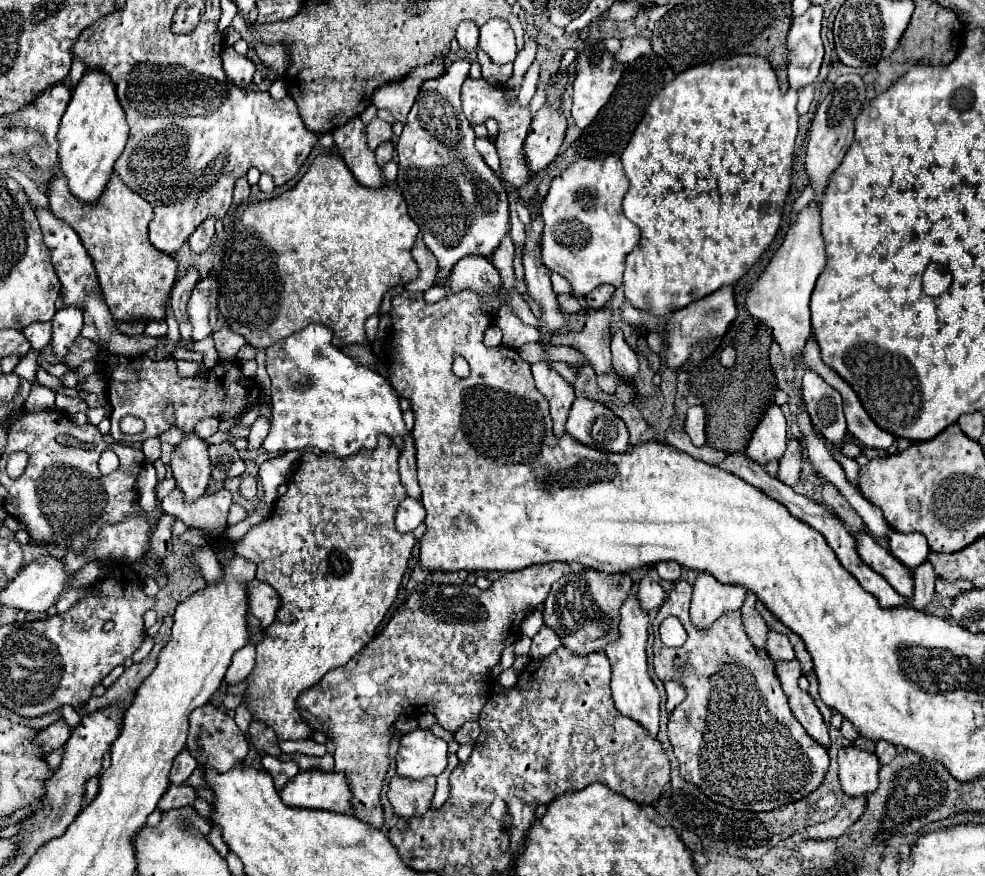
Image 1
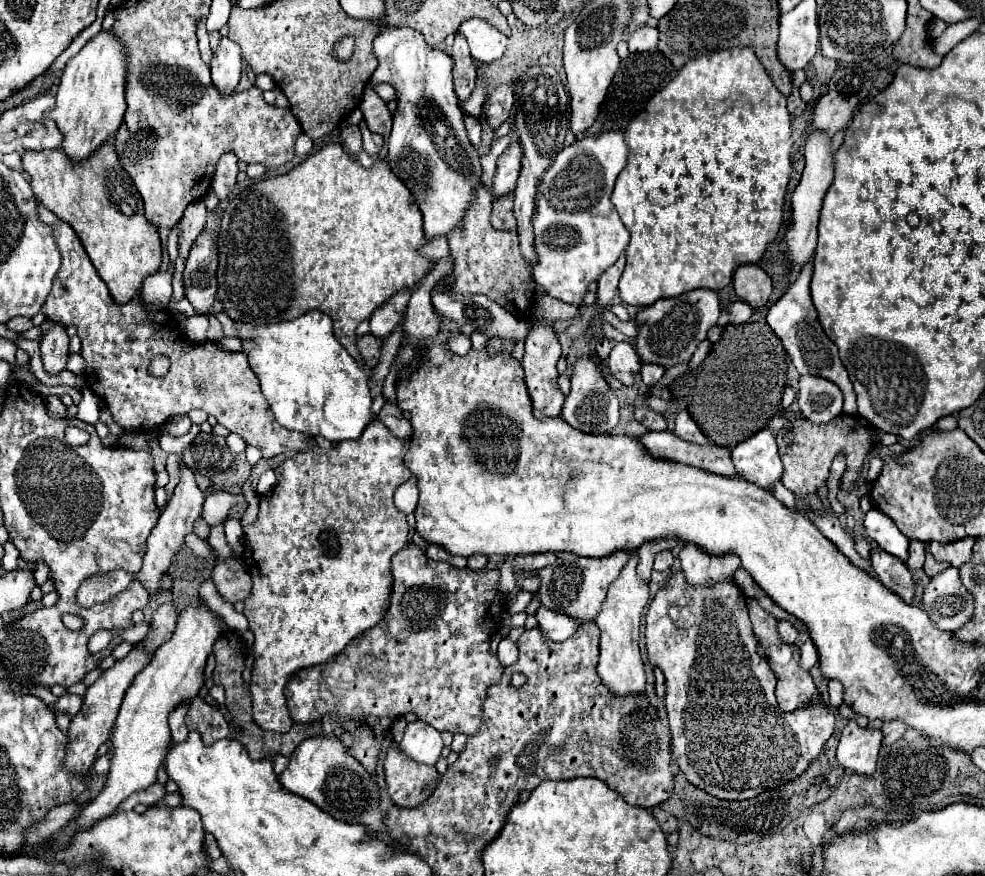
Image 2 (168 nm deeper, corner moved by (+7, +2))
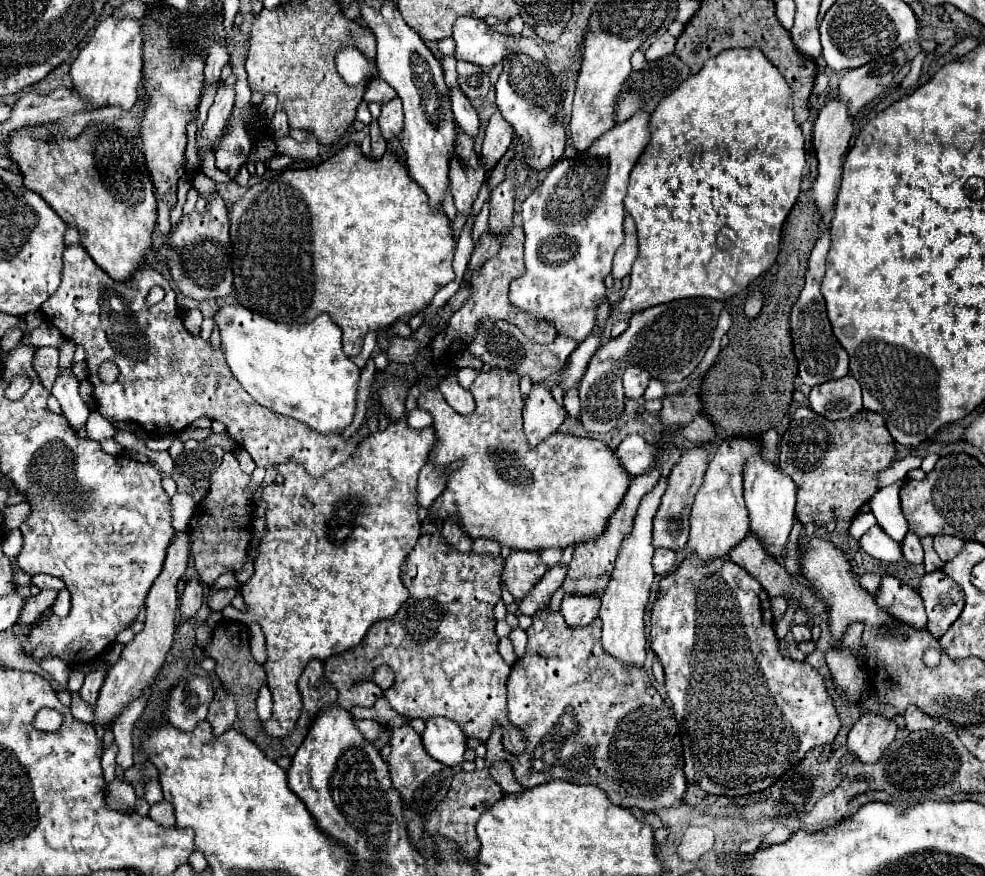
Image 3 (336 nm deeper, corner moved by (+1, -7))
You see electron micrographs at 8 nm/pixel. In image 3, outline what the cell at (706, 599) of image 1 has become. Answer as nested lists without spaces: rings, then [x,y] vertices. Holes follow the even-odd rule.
[[[727,439],[715,451],[709,469],[705,473],[705,481],[695,497],[691,507],[691,531],[687,547],[695,553],[703,563],[707,559],[729,559],[733,547],[737,547],[749,533],[749,517],[743,503],[743,463],[747,457],[759,453],[763,449],[761,441],[755,439]]]

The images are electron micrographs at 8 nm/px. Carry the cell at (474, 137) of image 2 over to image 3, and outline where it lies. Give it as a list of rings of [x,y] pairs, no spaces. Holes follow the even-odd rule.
[[[453,89],[451,91],[451,103],[453,103],[453,115],[455,115],[455,121],[461,129],[465,129],[465,133],[469,133],[469,137],[477,137],[479,133],[479,117],[477,117],[477,111],[471,107],[469,99],[459,91],[459,89]]]

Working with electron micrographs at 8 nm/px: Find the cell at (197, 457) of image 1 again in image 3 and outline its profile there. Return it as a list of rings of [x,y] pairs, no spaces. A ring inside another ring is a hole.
[[[189,529],[183,533],[175,533],[171,545],[167,547],[167,557],[163,563],[163,569],[159,573],[159,577],[153,581],[149,595],[147,595],[147,621],[145,621],[145,629],[141,633],[135,635],[135,639],[123,647],[123,653],[119,657],[119,661],[109,667],[107,675],[105,675],[105,683],[99,691],[99,699],[95,705],[95,721],[93,725],[101,725],[103,729],[109,729],[111,723],[115,719],[119,719],[119,715],[137,699],[141,697],[147,689],[149,689],[149,681],[153,683],[155,677],[159,675],[167,651],[173,645],[173,635],[175,635],[175,609],[177,609],[177,581],[183,577],[185,569],[187,569],[187,561],[189,561],[189,551],[191,551],[191,533]]]

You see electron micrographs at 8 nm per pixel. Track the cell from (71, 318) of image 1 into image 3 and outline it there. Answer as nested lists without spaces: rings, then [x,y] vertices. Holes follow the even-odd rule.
[[[61,369],[59,377],[51,389],[51,393],[57,397],[57,401],[61,403],[63,409],[63,417],[69,421],[69,425],[77,431],[85,425],[87,415],[89,415],[89,407],[87,403],[81,399],[79,395],[79,381],[73,375],[73,369]]]

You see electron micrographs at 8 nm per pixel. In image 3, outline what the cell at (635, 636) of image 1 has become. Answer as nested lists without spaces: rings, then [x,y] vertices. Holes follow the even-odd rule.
[[[661,477],[659,483],[653,487],[653,491],[649,491],[639,509],[637,509],[637,517],[635,517],[635,525],[631,535],[627,537],[627,541],[623,541],[623,547],[619,551],[617,563],[615,563],[615,571],[611,575],[611,581],[601,597],[601,609],[599,609],[599,619],[603,621],[603,649],[607,655],[615,657],[617,661],[629,665],[629,667],[643,667],[645,663],[645,607],[649,601],[649,591],[651,591],[651,583],[653,583],[653,567],[651,567],[651,559],[653,559],[653,547],[651,547],[651,523],[653,517],[657,513],[657,507],[661,503],[661,497],[665,493],[667,487],[667,477]]]

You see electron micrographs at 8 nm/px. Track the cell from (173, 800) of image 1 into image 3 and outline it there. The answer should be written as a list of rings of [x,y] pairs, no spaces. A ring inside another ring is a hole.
[[[115,779],[111,785],[107,785],[105,803],[109,809],[113,809],[117,813],[135,813],[137,795],[129,783]]]

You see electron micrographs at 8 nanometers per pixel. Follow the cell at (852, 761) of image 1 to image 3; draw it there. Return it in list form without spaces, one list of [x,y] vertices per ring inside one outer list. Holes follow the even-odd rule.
[[[861,715],[861,719],[853,725],[847,737],[847,749],[861,763],[875,763],[889,743],[895,739],[897,725],[879,715]]]

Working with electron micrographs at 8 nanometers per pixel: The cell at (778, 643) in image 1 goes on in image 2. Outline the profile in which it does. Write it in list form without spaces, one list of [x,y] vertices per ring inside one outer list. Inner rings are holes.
[[[779,622],[779,632],[781,632],[781,640],[785,640],[785,644],[793,644],[799,636],[799,632],[795,630],[795,626],[791,622]]]

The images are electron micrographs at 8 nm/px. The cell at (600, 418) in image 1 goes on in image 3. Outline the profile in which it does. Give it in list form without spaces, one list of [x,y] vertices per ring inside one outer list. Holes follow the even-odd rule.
[[[681,299],[633,313],[629,329],[595,351],[583,379],[579,381],[579,421],[585,431],[607,433],[619,425],[626,400],[621,375],[627,365],[645,365],[645,369],[653,369],[657,379],[665,383],[681,381],[691,375],[711,345],[711,335],[721,311],[723,303],[715,299]]]

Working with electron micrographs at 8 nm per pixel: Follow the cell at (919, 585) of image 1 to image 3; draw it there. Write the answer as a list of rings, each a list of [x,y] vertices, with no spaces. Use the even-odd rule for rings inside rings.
[[[907,533],[907,537],[903,539],[903,557],[913,563],[913,565],[921,565],[923,563],[923,549],[919,543],[919,537],[915,533]]]

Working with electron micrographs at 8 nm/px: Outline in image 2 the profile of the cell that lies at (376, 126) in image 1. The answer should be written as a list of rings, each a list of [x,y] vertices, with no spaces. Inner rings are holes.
[[[368,86],[365,89],[359,108],[365,116],[365,122],[367,122],[369,130],[387,138],[389,132],[391,132],[391,112],[389,112],[387,104],[373,92],[372,87]]]

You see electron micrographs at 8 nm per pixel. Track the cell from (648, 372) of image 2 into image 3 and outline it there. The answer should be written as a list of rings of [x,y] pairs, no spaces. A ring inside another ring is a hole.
[[[651,379],[651,381],[649,381],[649,387],[647,387],[645,395],[643,395],[643,399],[645,399],[645,401],[659,399],[659,397],[663,397],[663,391],[665,391],[663,381],[659,381],[659,379]]]

